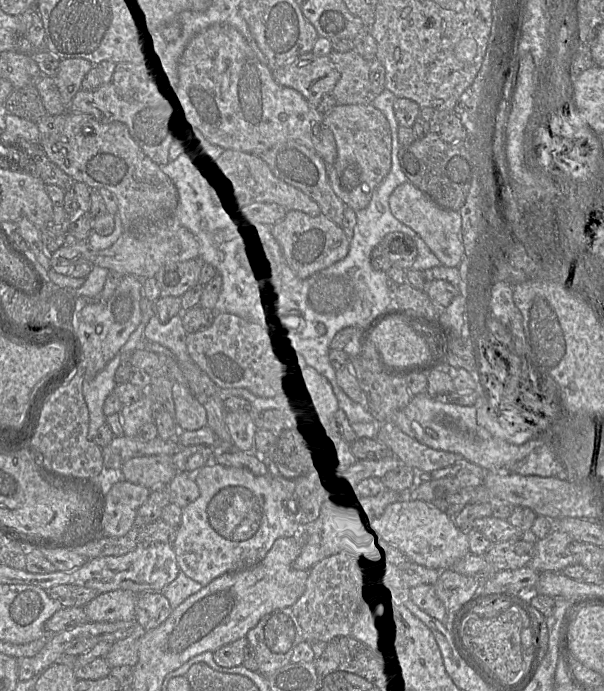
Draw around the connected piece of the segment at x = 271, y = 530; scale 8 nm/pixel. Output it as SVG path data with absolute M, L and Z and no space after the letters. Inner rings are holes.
M215 463L204 466L193 477L199 487L200 495L198 499L183 508L173 549L180 570L202 586L208 585L226 573L257 565L277 539L293 537L300 529L300 523L296 521L295 515L287 509L289 499L294 500L295 483L272 476L255 476L246 470Z

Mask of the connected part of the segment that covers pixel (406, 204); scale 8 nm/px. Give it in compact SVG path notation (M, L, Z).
M409 181L394 189L389 197L389 206L393 216L419 234L441 265L451 268L459 266L464 257L462 218L459 211L440 207Z

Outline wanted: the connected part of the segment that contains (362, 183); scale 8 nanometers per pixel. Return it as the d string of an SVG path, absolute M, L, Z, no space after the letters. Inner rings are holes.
M337 104L323 115L325 125L332 131L337 158L328 166L328 179L334 193L354 211L366 208L375 189L391 170L392 133L385 115L372 104Z

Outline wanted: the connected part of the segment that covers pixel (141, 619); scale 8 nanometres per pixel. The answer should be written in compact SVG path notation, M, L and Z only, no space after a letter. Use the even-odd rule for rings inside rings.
M143 593L136 603L135 621L147 632L160 626L171 612L170 603L162 593Z

